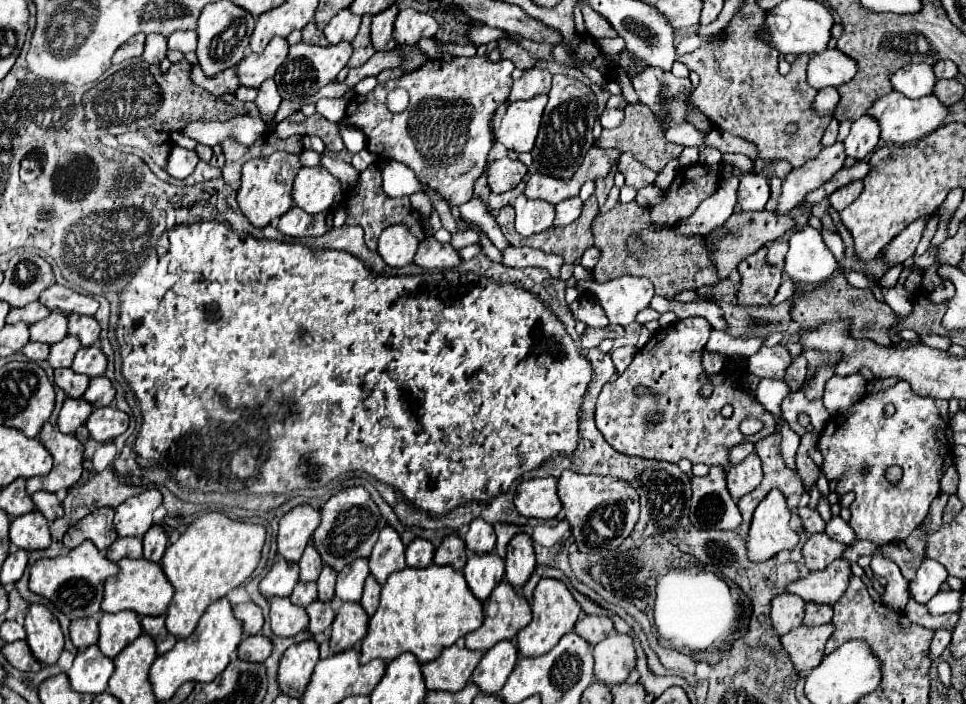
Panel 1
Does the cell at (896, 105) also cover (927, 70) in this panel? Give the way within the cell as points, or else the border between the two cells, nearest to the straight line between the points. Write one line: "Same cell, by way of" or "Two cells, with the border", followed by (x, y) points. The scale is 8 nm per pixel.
Two cells, with the border (892, 92), (899, 92), (902, 96), (908, 97), (909, 99), (920, 99), (921, 97), (926, 97), (927, 95), (932, 94)

